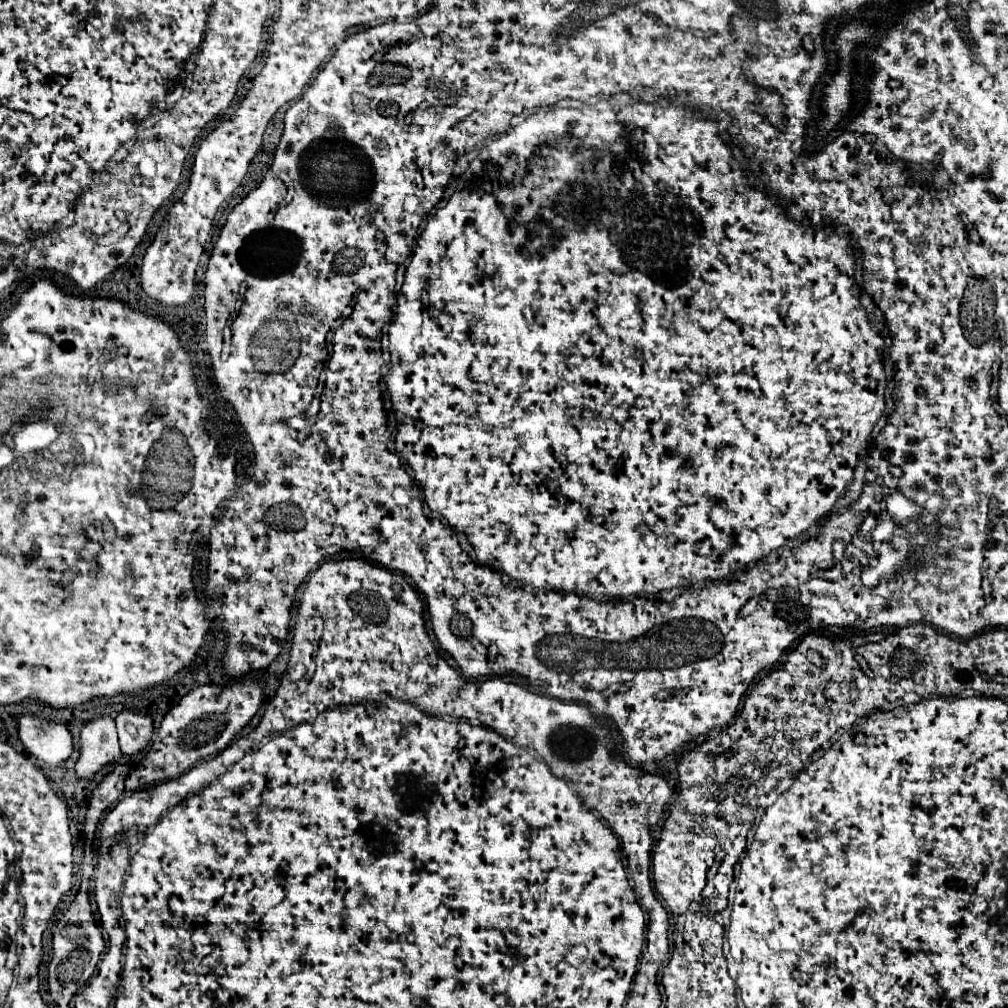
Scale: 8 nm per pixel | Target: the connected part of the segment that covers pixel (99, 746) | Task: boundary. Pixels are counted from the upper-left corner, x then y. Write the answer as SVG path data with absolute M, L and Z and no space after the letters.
M110 717L94 719L84 725L80 733L80 757L76 761L76 773L80 779L92 779L110 763L118 763L122 757L116 737L116 725Z

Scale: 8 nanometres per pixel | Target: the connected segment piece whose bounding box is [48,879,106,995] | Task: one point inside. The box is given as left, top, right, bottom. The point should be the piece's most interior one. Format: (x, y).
(78, 943)

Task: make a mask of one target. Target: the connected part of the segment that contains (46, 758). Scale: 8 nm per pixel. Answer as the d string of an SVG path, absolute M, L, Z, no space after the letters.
M22 715L18 733L26 751L48 765L64 763L74 751L70 731L62 723L50 719Z

